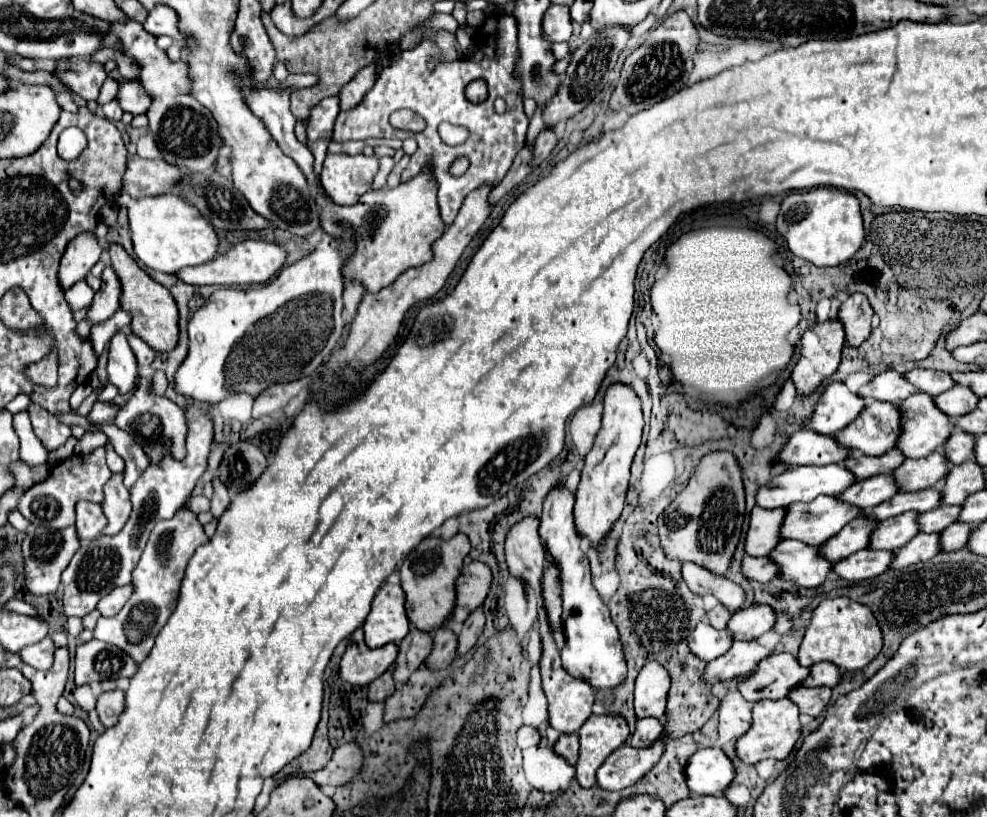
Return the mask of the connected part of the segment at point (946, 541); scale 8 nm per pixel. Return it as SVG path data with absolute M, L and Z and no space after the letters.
M962 522L950 524L940 534L940 550L942 552L952 552L952 550L964 548L966 546L966 534L970 534L970 526L966 526Z

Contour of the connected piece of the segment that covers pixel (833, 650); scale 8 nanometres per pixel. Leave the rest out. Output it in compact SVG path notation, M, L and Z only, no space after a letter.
M850 598L822 600L812 612L810 626L806 628L798 662L802 666L812 666L816 662L832 662L840 670L862 670L866 668L882 650L882 632L872 610L864 604L852 602Z

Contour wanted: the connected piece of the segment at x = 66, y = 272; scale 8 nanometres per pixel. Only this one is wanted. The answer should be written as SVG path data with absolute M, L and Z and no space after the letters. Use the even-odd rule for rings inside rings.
M84 232L74 238L66 246L66 252L60 262L60 282L64 288L70 288L74 282L88 276L90 268L100 260L102 246L98 244L98 238L94 232Z

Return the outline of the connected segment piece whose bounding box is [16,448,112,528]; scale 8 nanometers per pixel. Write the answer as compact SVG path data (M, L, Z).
M104 448L94 450L88 456L78 456L74 454L72 458L60 462L50 470L50 476L40 482L30 486L22 498L18 500L16 510L30 520L34 526L46 526L46 528L66 528L74 524L74 506L80 500L90 500L90 502L102 502L102 488L110 480L112 472L106 466L106 454Z

